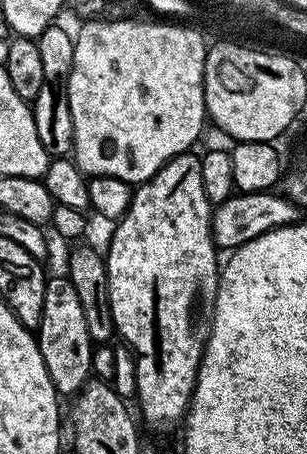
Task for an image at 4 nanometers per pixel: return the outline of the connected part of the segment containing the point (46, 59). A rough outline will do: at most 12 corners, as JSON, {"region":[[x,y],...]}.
{"region":[[52,23],[36,38],[44,87],[32,103],[51,158],[74,148],[68,75],[74,37]]}

